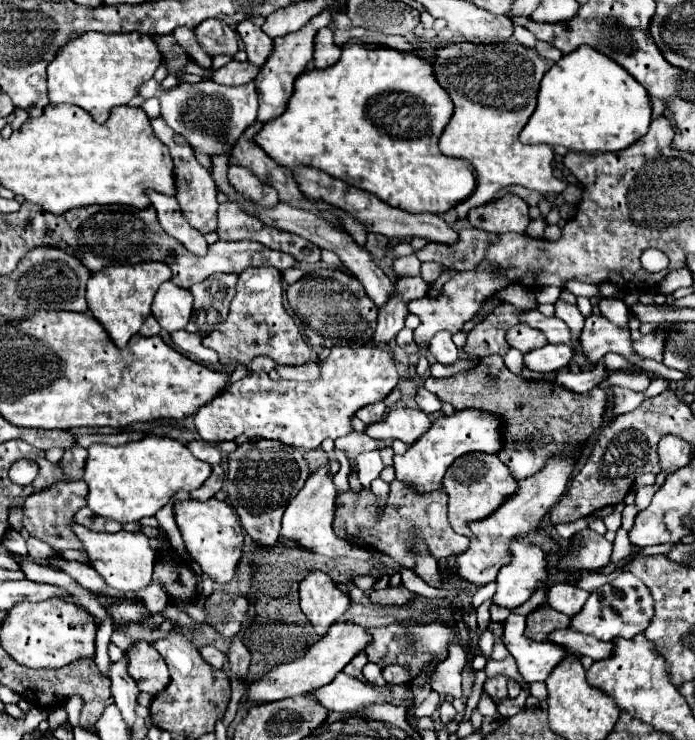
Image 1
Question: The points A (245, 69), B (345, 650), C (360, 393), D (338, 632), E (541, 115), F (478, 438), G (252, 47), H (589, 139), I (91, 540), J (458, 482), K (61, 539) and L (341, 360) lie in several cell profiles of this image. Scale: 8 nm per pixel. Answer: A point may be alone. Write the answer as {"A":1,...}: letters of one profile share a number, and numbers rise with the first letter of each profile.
{"A":1,"B":2,"C":3,"D":2,"E":4,"F":5,"G":6,"H":4,"I":7,"J":8,"K":9,"L":3}

